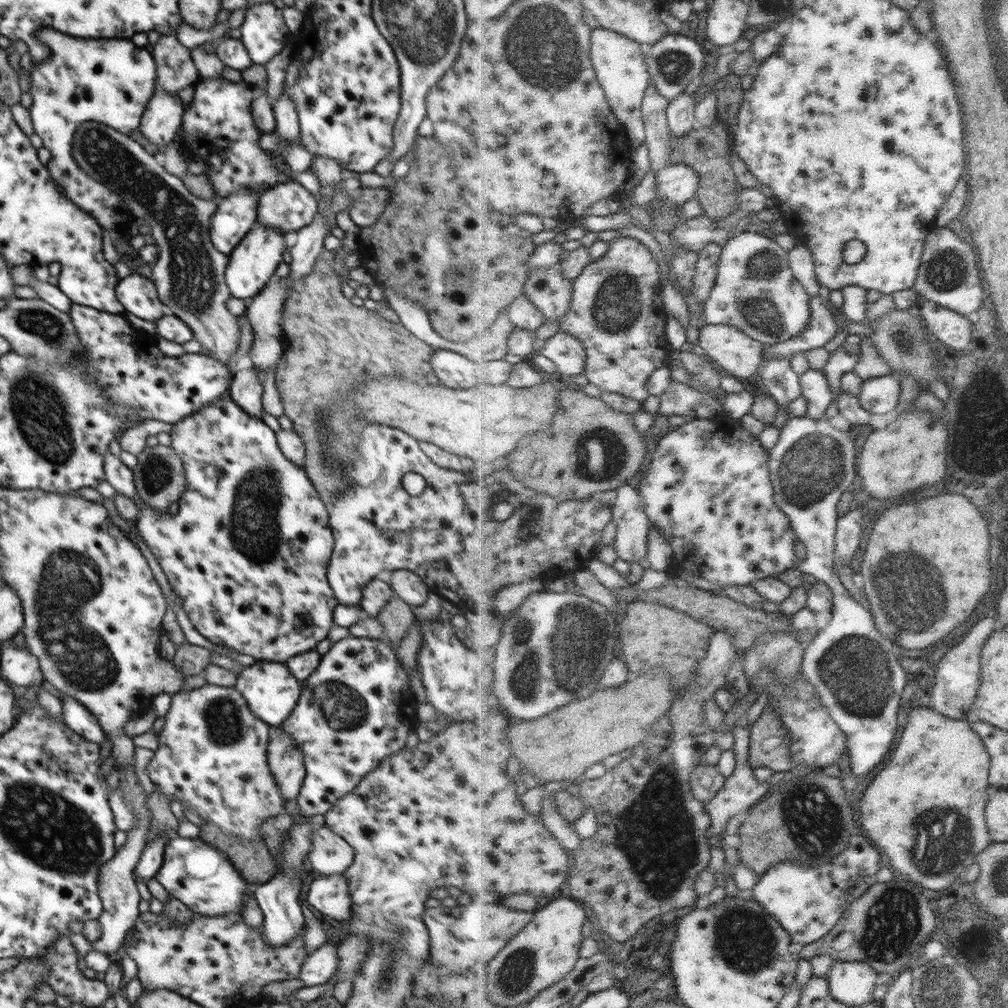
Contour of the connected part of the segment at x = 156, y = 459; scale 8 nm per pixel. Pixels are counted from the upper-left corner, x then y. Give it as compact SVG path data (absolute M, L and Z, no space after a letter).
M156 445L146 447L137 456L138 463L132 468L138 497L158 513L168 512L168 508L174 501L178 501L180 495L186 490L186 475L184 475L184 463L178 457L171 446Z

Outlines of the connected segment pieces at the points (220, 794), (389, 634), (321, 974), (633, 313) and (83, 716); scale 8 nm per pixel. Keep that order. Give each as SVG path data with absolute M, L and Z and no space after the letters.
M207 684L196 689L180 690L172 696L159 734L158 750L154 752L146 770L156 790L164 794L170 803L180 801L184 810L191 810L201 821L214 822L234 838L263 840L262 822L285 813L287 802L276 787L267 760L271 732L272 726L252 713L235 687Z
M392 593L390 601L377 614L377 622L382 624L380 638L390 643L391 648L398 648L408 628L415 622L416 616L411 605L404 602L396 593Z
M325 943L308 954L298 973L298 979L302 980L304 987L324 984L334 975L338 963L340 958L337 945Z
M620 236L610 244L610 253L591 266L575 281L575 296L563 320L563 331L580 338L586 345L586 375L602 391L618 392L645 403L651 395L648 384L659 368L669 365L676 348L667 334L669 311L665 306L664 277L653 249L640 239Z
M62 693L61 703L63 722L83 738L101 746L106 736L98 719L84 705L66 693Z

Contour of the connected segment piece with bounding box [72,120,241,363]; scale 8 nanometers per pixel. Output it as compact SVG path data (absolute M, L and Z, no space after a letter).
M96 120L83 122L76 128L72 138L72 158L88 176L116 191L124 199L134 218L142 218L145 224L151 226L150 234L159 248L159 256L156 263L151 265L150 280L159 300L162 300L162 305L172 310L173 316L180 318L192 330L194 340L208 350L208 355L226 363L238 350L241 327L238 316L230 313L227 307L228 300L233 298L225 282L229 256L218 251L210 240L209 220L217 209L219 197L215 195L206 200L190 193L178 176L170 174L164 168L160 157L148 153L142 145L126 134Z

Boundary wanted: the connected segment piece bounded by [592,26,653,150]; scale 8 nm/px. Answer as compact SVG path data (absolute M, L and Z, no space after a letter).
M604 26L592 33L592 58L600 83L607 91L608 100L618 118L624 122L633 150L638 150L647 142L647 125L643 117L643 104L648 89L651 88L652 74L646 60L646 47L628 35L620 34Z

